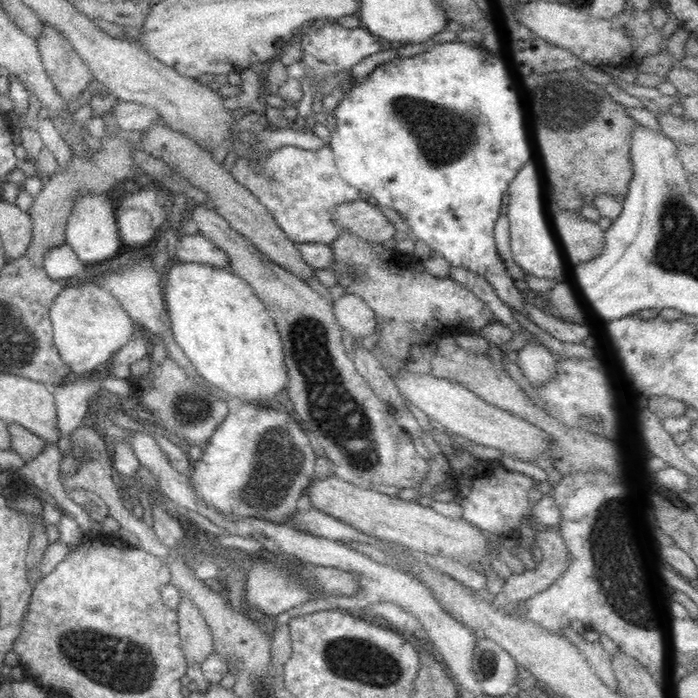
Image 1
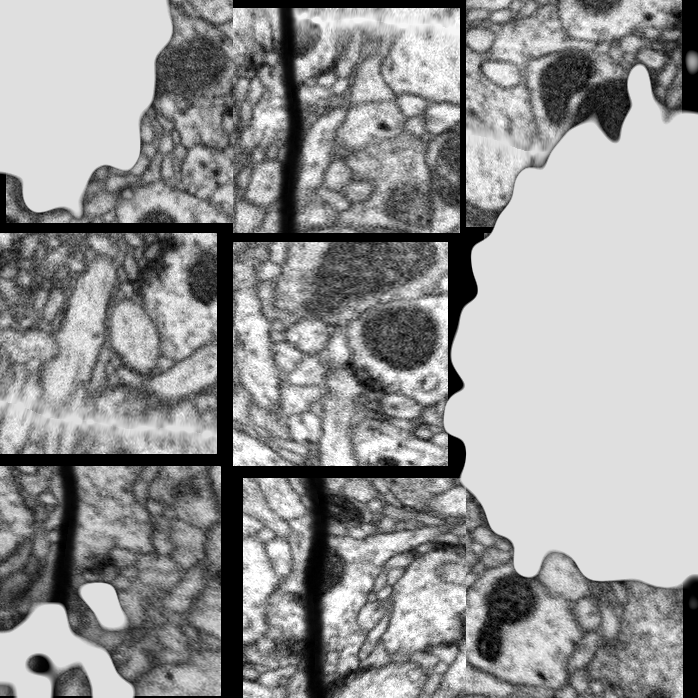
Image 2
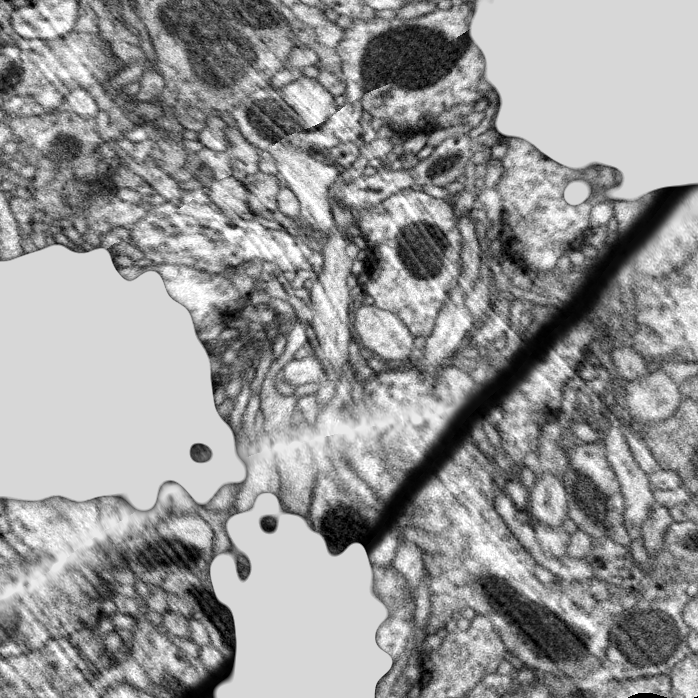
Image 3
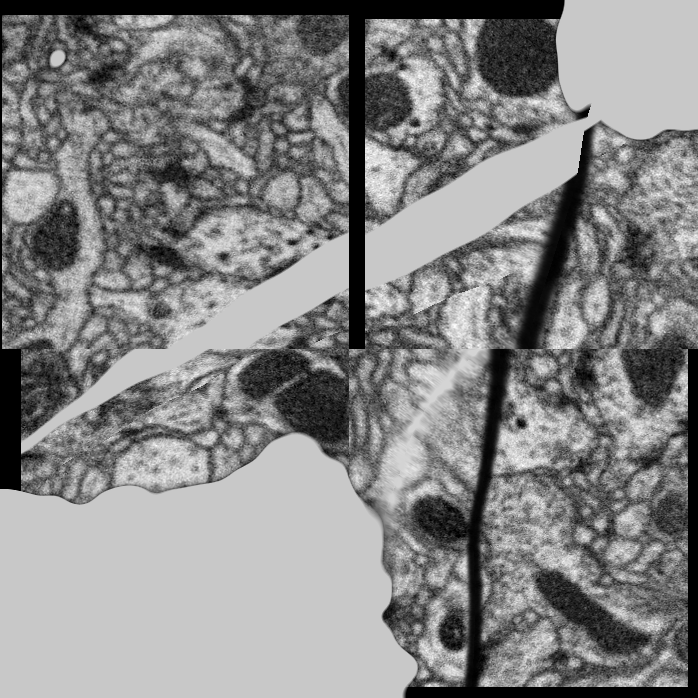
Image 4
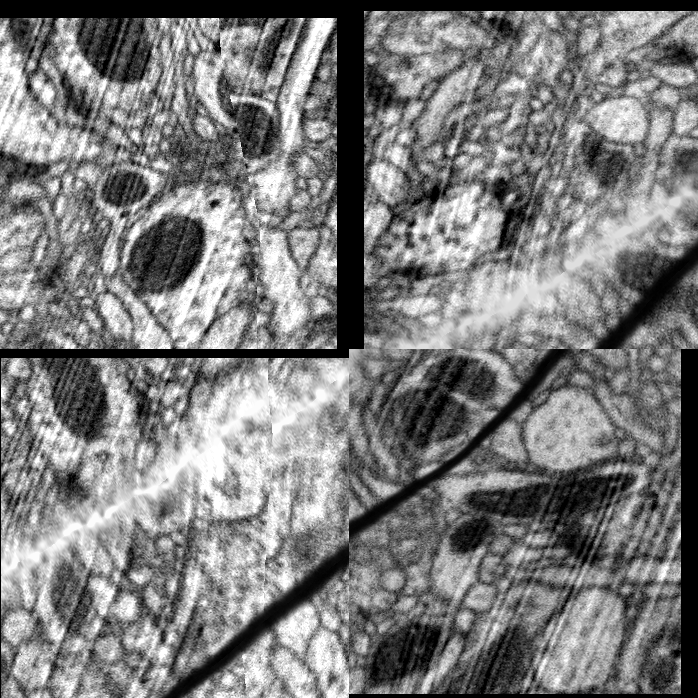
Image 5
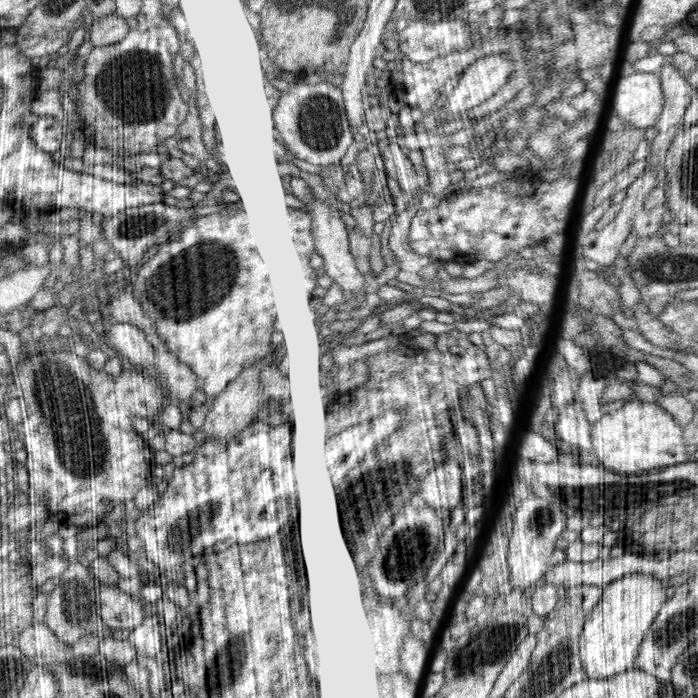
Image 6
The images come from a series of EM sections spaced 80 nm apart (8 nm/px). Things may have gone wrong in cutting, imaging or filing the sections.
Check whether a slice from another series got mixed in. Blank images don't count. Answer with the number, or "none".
1

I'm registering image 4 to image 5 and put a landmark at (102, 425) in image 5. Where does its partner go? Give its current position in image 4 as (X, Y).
(631, 382)

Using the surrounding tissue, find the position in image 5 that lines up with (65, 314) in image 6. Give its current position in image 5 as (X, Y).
(61, 286)

